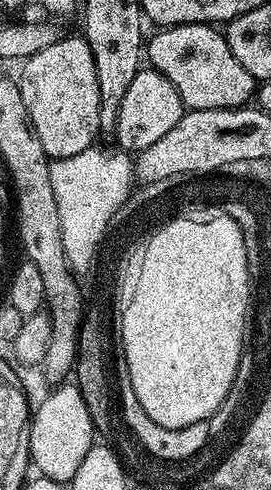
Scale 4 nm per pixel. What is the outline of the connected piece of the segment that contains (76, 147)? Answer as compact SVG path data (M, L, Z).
M61 37L47 49L41 49L20 64L19 86L23 105L27 105L27 113L31 117L31 125L43 145L50 160L63 157L75 157L75 153L83 153L83 149L94 146L101 126L99 125L99 80L95 77L95 57L91 57L91 49L84 37L67 39Z

